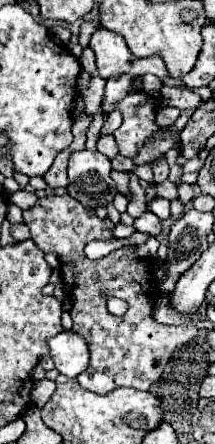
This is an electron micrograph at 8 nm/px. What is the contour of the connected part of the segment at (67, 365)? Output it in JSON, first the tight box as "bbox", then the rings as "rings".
{"bbox":[48,331,88,377],"rings":[[[62,331],[48,341],[56,369],[66,377],[78,377],[88,367],[88,345],[72,331]]]}

